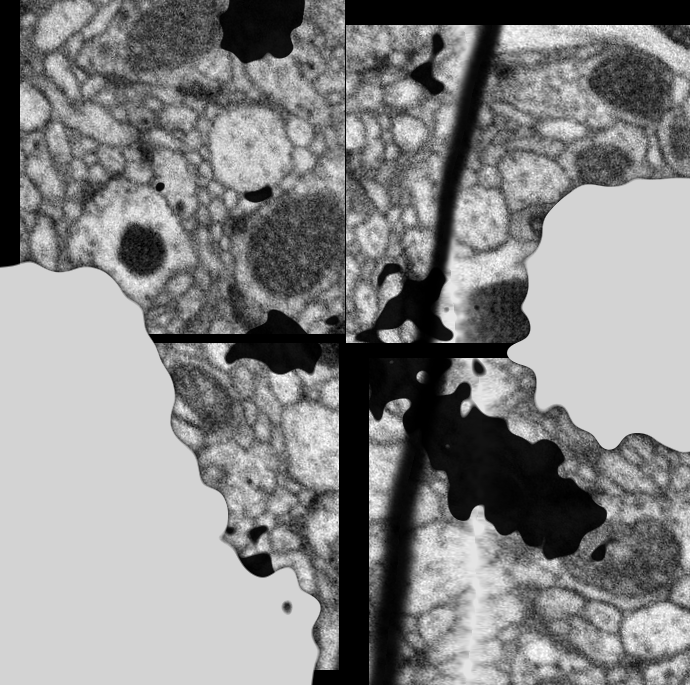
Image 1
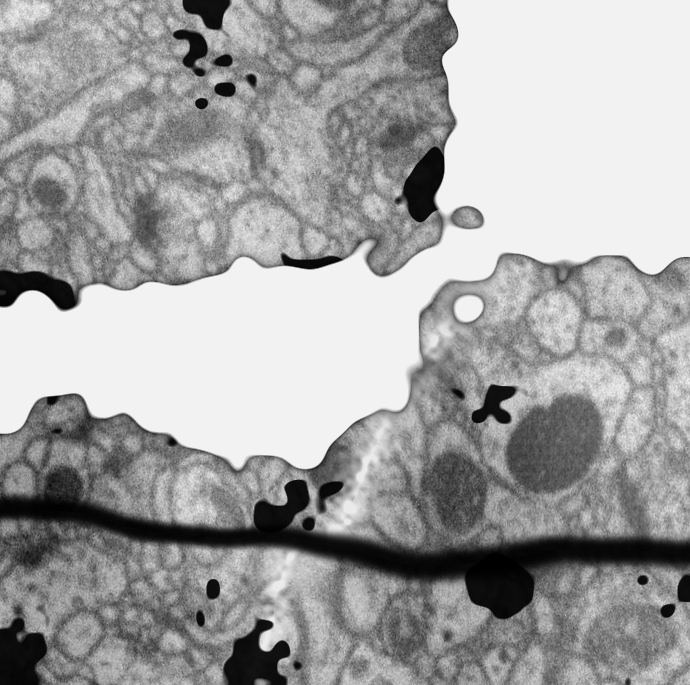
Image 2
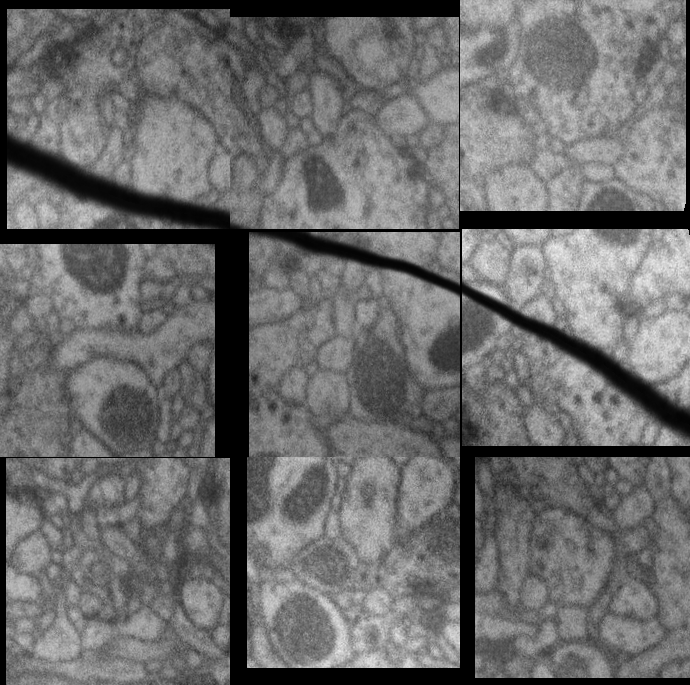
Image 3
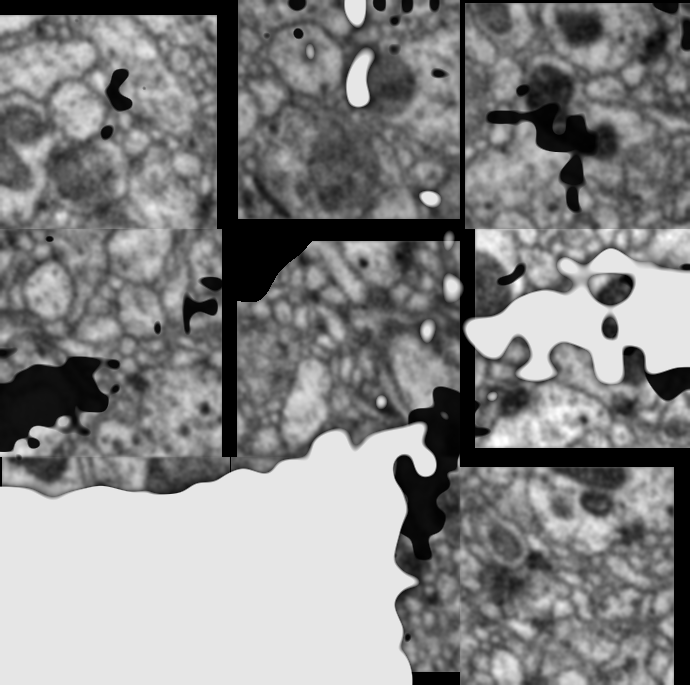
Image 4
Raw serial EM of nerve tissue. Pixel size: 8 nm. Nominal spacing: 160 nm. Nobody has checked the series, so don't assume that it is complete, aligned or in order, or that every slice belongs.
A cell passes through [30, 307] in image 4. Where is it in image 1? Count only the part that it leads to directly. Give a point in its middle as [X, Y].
[479, 213]

